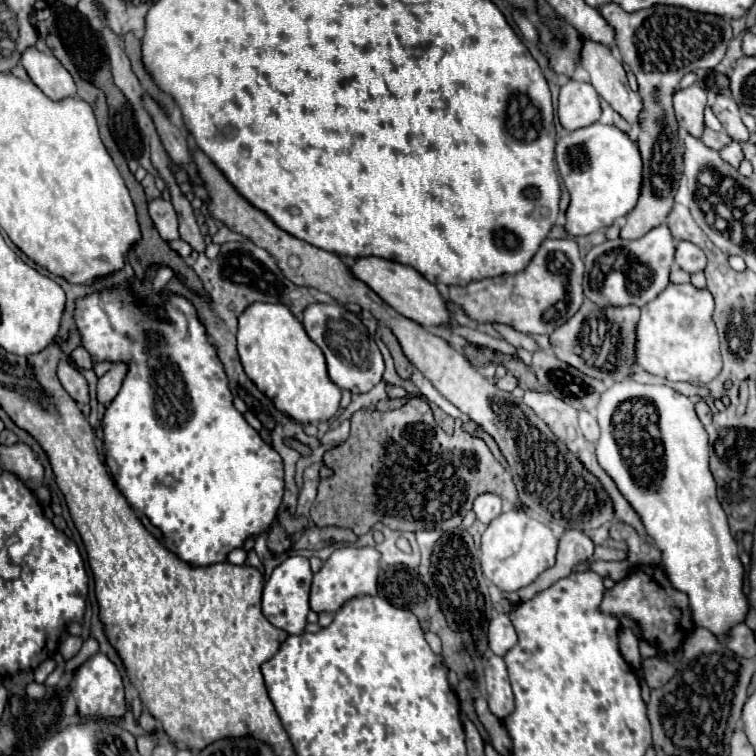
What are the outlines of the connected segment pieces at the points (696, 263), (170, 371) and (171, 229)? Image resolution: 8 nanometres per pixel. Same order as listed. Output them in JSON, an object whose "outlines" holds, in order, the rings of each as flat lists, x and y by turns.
{"outlines":[[[682,240,682,242,676,244,676,264,678,264,682,270,694,274,694,272,698,272,698,270,704,270,704,266,706,266,706,256,704,256,704,252,702,252,696,244]],[[126,286,118,288,118,290,108,290,102,294,92,294,86,298,80,298,76,302,76,324,78,324,78,332,82,334,84,340,84,348,90,352,94,362,102,362,102,360,110,360,110,362,128,362,128,374,122,382,122,388,118,392,118,396,108,404,104,418,102,418,102,430,104,430,104,456,106,456,106,466,110,468,120,492,124,494,124,498,128,500,128,504,134,510,140,510,142,514,146,514,150,518,150,522,160,528,162,536,164,536,164,546,174,552,180,560,184,560,186,564,194,566,194,568,204,568,204,566,212,566,218,562,226,562,228,554,236,548,242,548,244,542,248,538,256,538,260,534,264,534,270,524,276,518,276,512,282,504,282,494,284,494,284,472,282,472,282,458,280,454,266,444,258,432,244,420,244,416,234,408,232,404,232,392,228,388,226,382,226,374,224,368,216,356,216,350,204,330,204,326,198,322,196,310,194,306,178,296,170,296,166,302,166,310,170,316,170,322,160,322,150,306,142,306,136,308,134,306,134,298,130,294,130,290]],[[160,198,160,200,150,202,148,210,150,210,150,218,152,218,156,230,160,232,160,236,166,242,178,240,178,216,176,216,172,202]]]}

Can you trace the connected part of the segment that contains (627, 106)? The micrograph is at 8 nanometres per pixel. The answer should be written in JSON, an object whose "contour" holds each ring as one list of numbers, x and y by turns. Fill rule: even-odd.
{"contour":[[584,40,580,66,590,74,596,92,632,126,640,122,642,98,628,86,626,70,606,46]]}

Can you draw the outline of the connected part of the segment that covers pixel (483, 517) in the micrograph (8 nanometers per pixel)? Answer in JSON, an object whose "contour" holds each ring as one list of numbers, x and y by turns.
{"contour":[[482,494,474,502,474,512,476,512,478,520,484,524,490,524,496,516,502,514,502,510,504,510,502,498,498,498,496,494]]}

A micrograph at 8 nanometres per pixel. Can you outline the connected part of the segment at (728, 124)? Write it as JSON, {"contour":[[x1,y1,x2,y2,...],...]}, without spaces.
{"contour":[[727,88,723,92,716,94,714,100,712,100,712,110,714,110,716,118,722,122,726,134,732,140,744,144,744,142,750,140,750,132,744,126,744,122,740,118,740,110,738,110,736,102,732,100,731,94,729,93,731,93,730,89]]}

